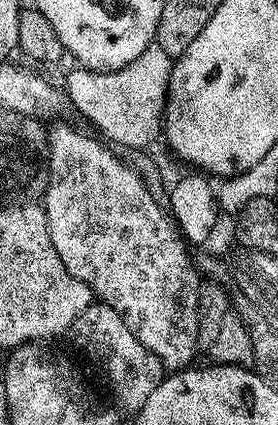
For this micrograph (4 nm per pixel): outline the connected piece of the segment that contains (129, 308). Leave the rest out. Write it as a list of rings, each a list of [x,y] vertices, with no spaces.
[[[66,121],[49,126],[44,208],[52,247],[56,247],[56,255],[60,255],[66,270],[77,281],[84,282],[101,304],[111,305],[117,313],[122,314],[134,338],[148,351],[152,351],[156,359],[160,359],[163,370],[187,368],[193,362],[190,360],[200,353],[197,339],[200,273],[195,258],[190,258],[182,233],[176,228],[163,202],[161,205],[161,200],[150,193],[142,174],[133,164],[125,165],[109,149],[111,146],[101,136],[98,137]]]

